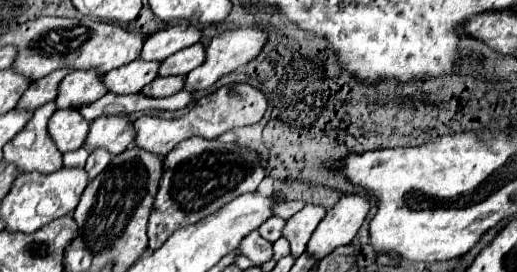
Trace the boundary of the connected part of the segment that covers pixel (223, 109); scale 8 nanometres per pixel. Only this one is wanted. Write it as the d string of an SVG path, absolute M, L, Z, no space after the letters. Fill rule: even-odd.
M227 85L217 89L215 93L203 97L197 101L197 105L183 117L179 119L159 119L159 117L149 117L143 115L133 121L135 127L135 147L141 147L149 153L155 153L159 157L167 155L177 143L191 139L191 137L207 137L215 139L221 133L233 129L233 127L243 127L243 125L253 125L257 123L267 109L267 99L263 97L261 91L257 91L251 85Z

